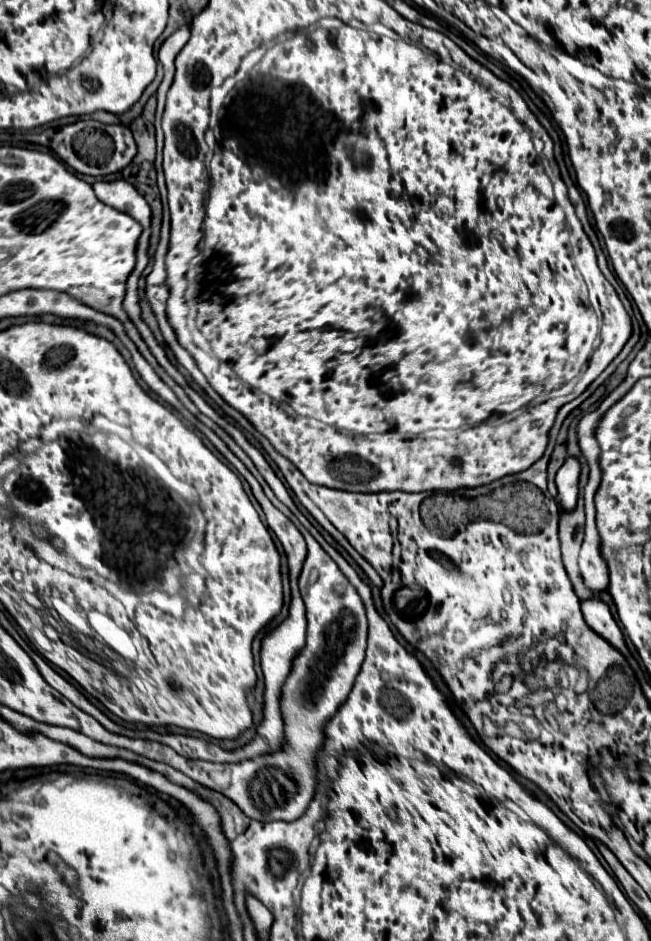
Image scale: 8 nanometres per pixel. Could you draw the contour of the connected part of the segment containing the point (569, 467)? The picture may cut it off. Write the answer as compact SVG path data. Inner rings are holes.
M567 458L555 476L555 484L557 484L557 492L559 492L559 506L563 512L575 510L579 472L581 472L579 462L575 458Z

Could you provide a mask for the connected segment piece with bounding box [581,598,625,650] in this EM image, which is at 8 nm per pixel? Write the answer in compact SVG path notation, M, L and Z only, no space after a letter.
M591 598L591 600L585 600L581 604L581 612L583 612L583 618L585 618L587 626L593 632L597 632L603 640L611 642L615 648L621 650L621 642L625 642L625 640L623 640L623 634L621 634L617 622L611 616L607 604L603 604L597 598Z

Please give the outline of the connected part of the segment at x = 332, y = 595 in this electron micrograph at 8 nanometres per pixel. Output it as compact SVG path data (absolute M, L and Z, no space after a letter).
M297 518L295 526L305 536L309 548L299 578L301 596L307 606L307 646L295 658L283 688L285 746L281 752L265 756L265 764L269 762L265 790L275 790L275 802L281 802L283 822L297 820L315 794L315 754L323 746L323 724L349 696L367 648L367 616L357 590Z

